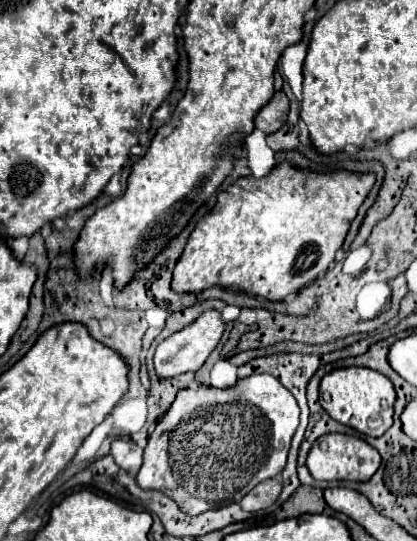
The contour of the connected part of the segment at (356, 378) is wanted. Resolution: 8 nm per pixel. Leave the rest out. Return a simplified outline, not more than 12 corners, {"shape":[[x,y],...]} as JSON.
{"shape":[[334,369],[320,391],[332,419],[380,437],[392,425],[392,381]]}

